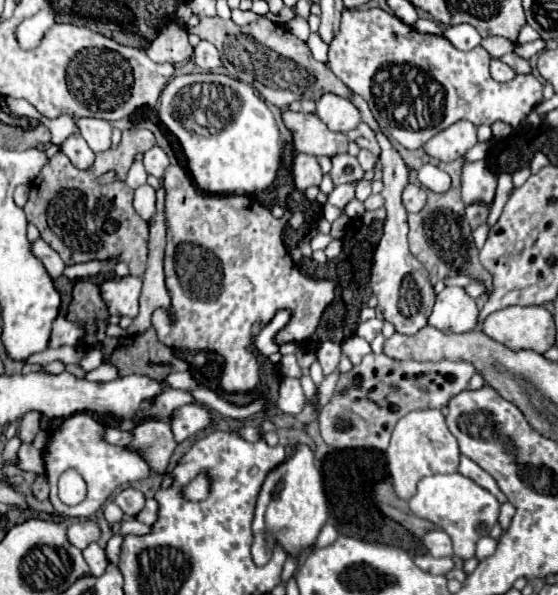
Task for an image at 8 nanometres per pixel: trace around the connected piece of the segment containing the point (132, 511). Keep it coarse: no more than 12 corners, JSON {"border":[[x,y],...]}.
{"border":[[134,487],[116,495],[116,505],[130,517],[144,507],[144,495]]}

